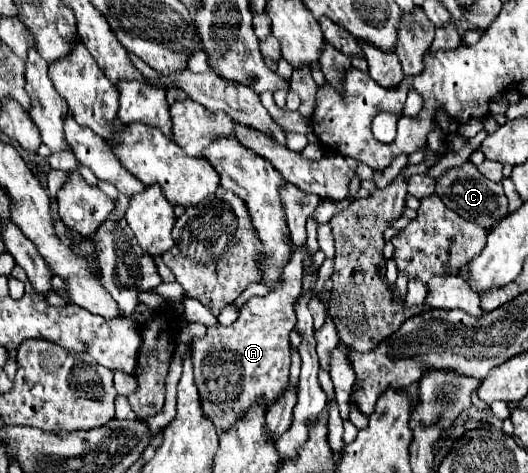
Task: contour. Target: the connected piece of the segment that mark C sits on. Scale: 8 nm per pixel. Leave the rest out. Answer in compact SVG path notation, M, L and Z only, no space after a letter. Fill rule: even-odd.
M465 163L461 167L447 169L441 177L437 177L435 195L441 195L441 201L451 211L459 213L463 219L479 223L485 229L489 229L493 223L499 223L507 215L507 197L503 193L501 183L493 183L485 179L473 163Z

